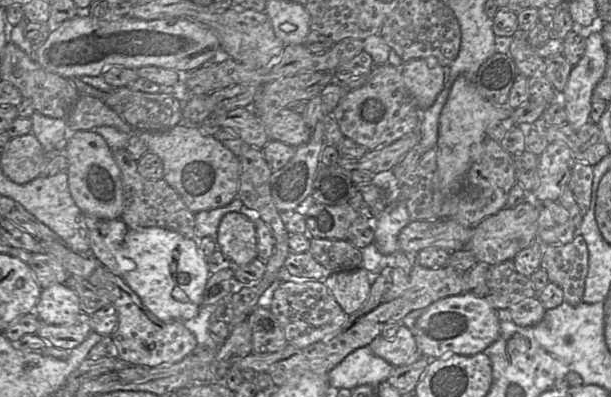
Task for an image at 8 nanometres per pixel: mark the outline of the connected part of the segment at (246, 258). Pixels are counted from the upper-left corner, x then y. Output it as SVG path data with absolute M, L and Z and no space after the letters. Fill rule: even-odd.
M242 212L223 216L216 234L217 248L233 265L243 266L257 257L257 238L253 222Z

